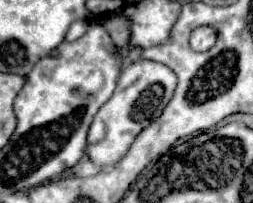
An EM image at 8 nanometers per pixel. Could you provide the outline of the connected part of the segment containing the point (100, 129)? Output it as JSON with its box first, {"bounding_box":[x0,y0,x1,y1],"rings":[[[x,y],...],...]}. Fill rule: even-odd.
{"bounding_box":[86,60,176,166],"rings":[[[136,60],[124,66],[116,90],[112,98],[98,110],[94,122],[88,130],[88,146],[86,152],[92,162],[98,166],[116,164],[132,146],[134,138],[150,126],[166,108],[176,88],[176,74],[158,62],[152,60]]]}

